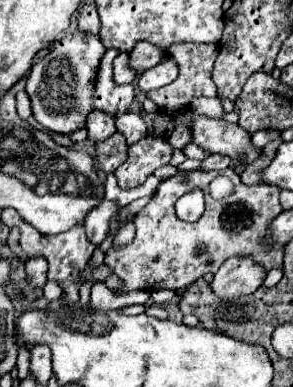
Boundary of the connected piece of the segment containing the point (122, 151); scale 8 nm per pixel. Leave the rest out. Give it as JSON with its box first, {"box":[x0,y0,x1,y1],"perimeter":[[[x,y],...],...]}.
{"box":[95,132,127,174],"perimeter":[[[115,132],[107,140],[99,142],[95,150],[97,150],[95,160],[99,162],[99,168],[105,174],[113,172],[117,166],[121,166],[121,162],[127,160],[127,142],[119,132]]]}

